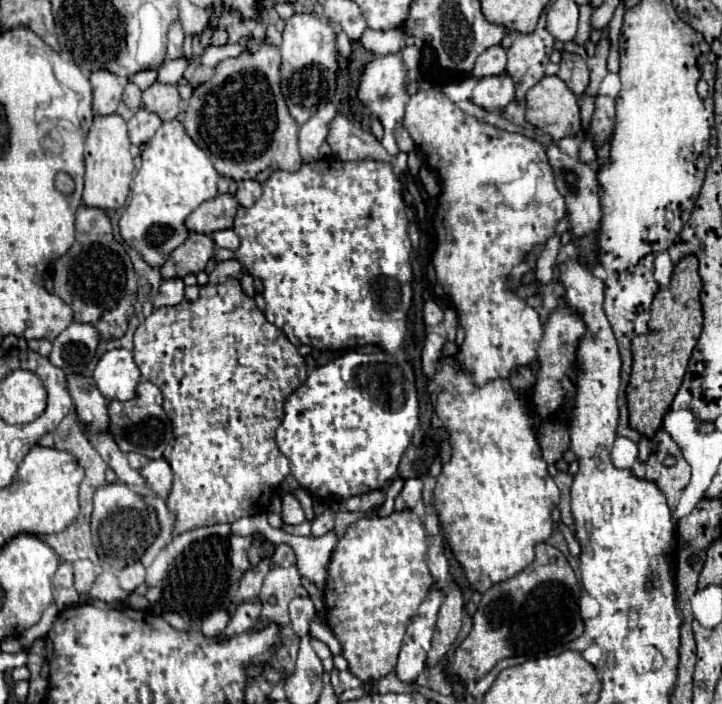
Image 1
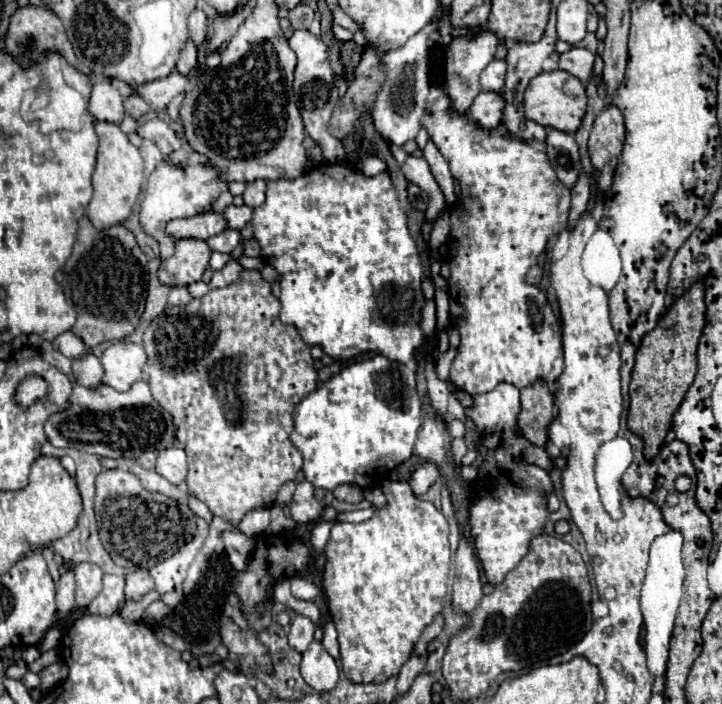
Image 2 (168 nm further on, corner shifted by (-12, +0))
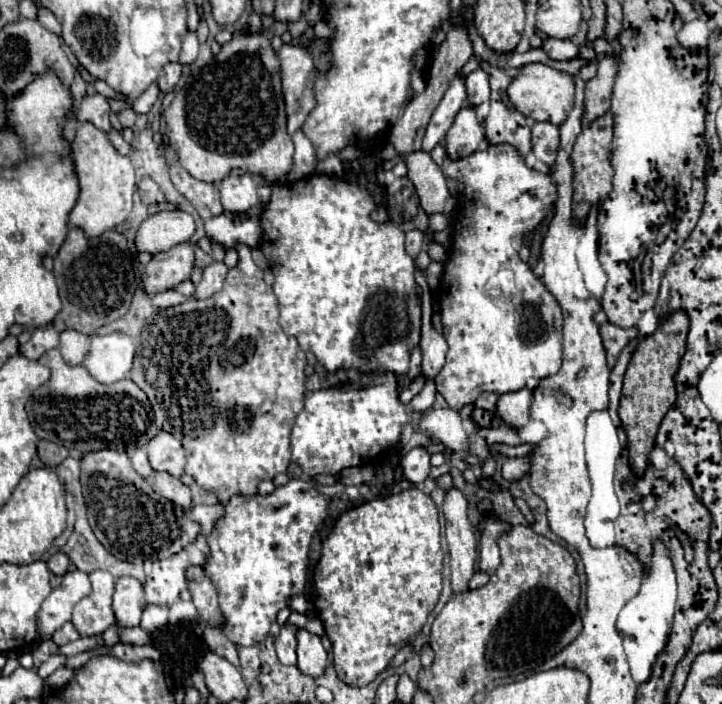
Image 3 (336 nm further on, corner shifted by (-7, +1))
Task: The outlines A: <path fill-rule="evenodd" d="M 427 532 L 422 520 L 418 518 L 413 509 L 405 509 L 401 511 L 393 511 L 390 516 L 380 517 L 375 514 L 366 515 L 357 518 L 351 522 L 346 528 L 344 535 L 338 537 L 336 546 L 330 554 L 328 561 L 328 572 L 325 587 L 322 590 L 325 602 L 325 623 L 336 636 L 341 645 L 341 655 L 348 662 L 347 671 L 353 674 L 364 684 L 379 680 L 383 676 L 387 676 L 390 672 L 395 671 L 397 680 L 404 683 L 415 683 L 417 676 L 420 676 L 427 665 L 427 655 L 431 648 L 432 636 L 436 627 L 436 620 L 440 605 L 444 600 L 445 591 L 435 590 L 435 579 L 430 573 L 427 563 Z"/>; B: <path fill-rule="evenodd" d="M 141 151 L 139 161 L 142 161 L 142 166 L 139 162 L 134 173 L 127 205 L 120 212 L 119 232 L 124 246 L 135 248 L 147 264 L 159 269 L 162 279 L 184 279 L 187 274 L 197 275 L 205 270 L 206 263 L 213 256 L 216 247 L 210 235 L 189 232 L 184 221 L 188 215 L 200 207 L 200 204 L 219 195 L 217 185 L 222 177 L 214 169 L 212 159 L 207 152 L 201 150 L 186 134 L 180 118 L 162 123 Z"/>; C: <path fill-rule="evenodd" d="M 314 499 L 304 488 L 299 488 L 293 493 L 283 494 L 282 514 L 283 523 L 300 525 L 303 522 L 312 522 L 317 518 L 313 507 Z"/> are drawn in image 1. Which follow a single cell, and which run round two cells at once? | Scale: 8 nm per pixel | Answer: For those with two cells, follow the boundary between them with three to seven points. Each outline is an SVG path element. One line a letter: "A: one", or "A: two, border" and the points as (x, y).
A: two, border (432, 587), (408, 622), (398, 652), (395, 670)
B: two, border (189, 232), (159, 266), (159, 269)
C: two, border (293, 493), (301, 506), (306, 519)

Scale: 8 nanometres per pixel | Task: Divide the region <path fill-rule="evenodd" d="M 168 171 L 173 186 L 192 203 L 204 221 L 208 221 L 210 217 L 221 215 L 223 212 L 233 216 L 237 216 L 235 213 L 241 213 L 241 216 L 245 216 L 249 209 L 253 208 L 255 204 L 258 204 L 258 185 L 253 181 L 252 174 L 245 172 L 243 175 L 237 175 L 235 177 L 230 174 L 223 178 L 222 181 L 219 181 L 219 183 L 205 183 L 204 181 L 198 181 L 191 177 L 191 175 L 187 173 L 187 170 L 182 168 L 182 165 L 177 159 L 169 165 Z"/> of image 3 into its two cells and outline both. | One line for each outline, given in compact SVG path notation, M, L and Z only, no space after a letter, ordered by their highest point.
M177 159L169 165L168 171L173 186L192 203L204 221L224 212L216 184L205 183L191 177Z
M245 172L235 177L231 174L227 175L222 181L216 183L226 214L237 216L235 213L241 213L241 216L245 216L249 209L258 204L258 185L253 180L252 174Z

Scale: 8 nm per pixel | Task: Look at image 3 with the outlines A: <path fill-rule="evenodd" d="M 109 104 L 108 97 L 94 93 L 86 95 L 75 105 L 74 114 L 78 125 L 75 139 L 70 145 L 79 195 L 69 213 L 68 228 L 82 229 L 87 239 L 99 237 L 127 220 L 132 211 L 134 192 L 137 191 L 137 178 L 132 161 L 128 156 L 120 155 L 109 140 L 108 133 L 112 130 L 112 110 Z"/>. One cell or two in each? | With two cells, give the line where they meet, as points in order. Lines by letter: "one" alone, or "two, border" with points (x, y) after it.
A: two, border (78, 122), (91, 122), (107, 134)

